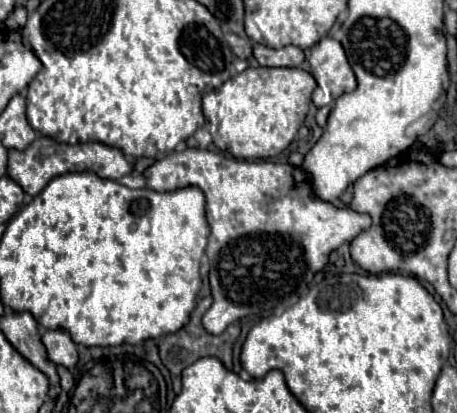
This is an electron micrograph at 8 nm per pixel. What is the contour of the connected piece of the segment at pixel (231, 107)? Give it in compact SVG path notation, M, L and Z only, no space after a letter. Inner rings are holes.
M245 69L203 97L205 125L213 135L213 143L237 159L279 155L303 125L315 85L315 79L305 69Z

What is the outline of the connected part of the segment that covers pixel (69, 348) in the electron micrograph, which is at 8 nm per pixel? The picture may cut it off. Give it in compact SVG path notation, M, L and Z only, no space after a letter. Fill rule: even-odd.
M45 331L41 335L41 341L47 349L47 357L55 363L55 365L63 365L63 367L75 367L77 363L77 347L73 343L73 339L65 333L65 331Z

